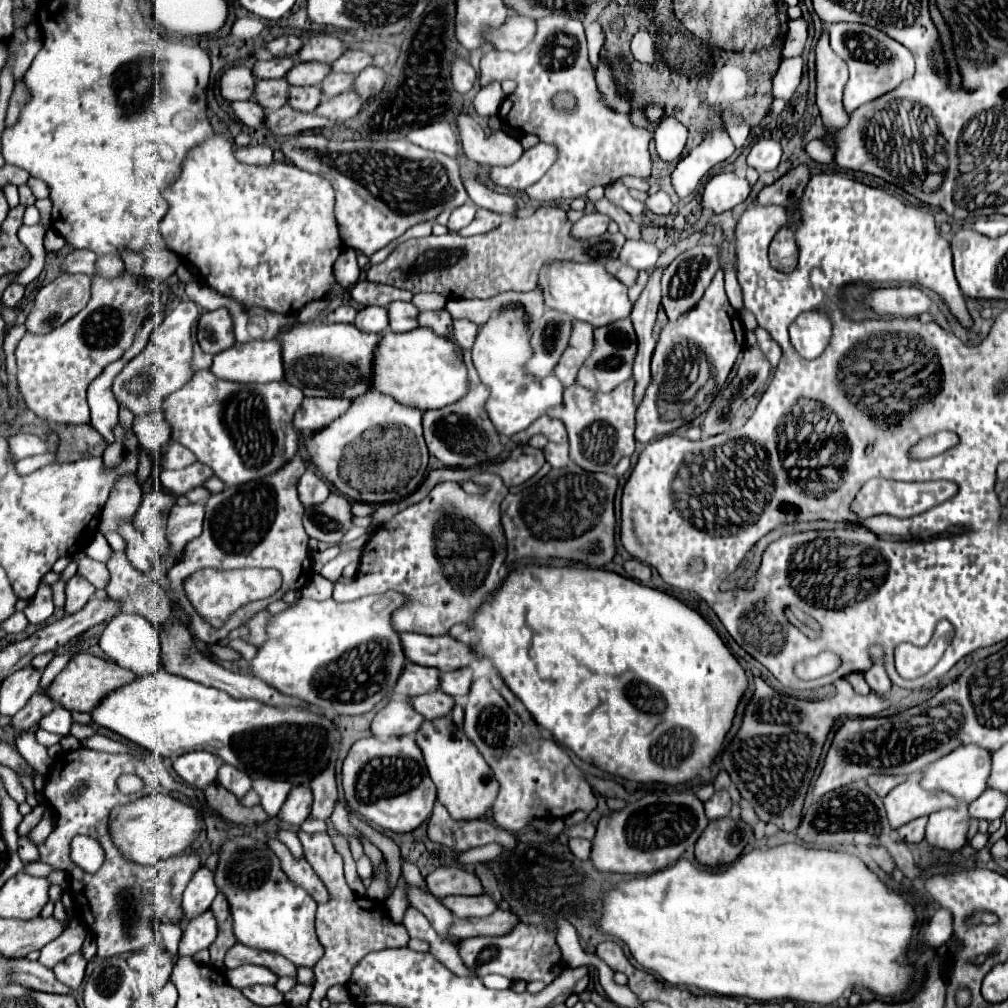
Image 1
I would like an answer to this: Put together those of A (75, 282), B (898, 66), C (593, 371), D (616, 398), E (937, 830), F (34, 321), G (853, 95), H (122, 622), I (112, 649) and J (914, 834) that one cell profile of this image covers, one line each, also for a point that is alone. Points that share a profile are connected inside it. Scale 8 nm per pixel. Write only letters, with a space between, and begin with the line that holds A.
A F
B G
C
D
E
H I
J

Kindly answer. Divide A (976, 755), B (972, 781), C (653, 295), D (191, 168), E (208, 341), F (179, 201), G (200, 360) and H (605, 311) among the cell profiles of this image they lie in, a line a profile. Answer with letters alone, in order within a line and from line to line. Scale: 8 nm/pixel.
A B
C
D F
E
G
H

